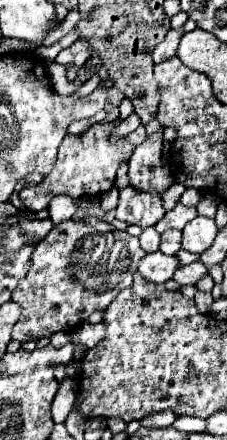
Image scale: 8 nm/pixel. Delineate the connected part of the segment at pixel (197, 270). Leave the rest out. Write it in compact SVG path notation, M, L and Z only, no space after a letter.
M191 263L191 265L185 265L185 267L181 265L175 271L173 279L181 285L197 285L197 281L203 279L205 275L207 275L207 267L203 263Z

